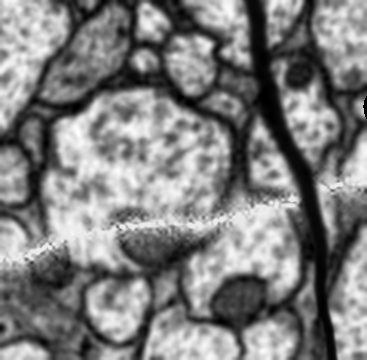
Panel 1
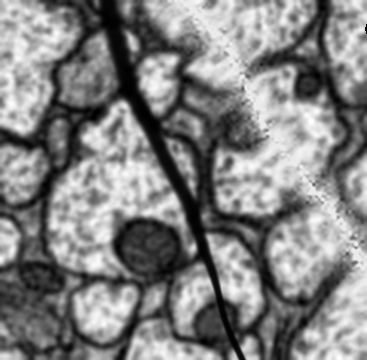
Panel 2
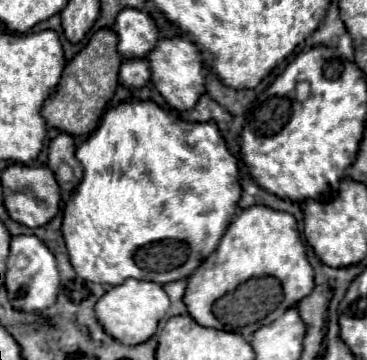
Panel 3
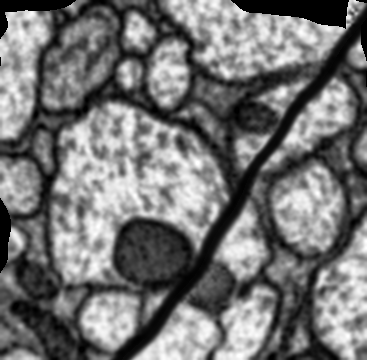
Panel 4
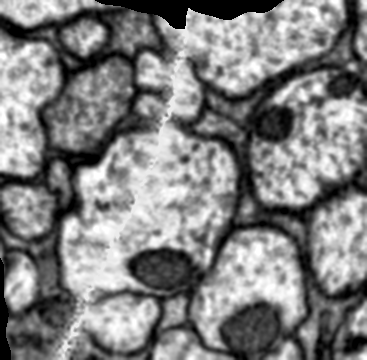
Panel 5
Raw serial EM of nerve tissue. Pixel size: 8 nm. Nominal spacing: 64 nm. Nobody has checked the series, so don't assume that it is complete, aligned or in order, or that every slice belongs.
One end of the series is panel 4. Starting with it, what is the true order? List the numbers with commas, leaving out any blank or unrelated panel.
4, 1, 2, 5, 3

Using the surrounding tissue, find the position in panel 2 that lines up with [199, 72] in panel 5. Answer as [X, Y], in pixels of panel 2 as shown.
[183, 66]

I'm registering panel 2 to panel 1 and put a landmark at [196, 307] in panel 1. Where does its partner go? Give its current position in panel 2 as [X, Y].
[181, 321]

